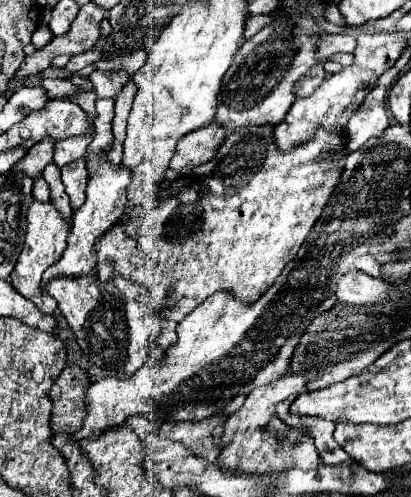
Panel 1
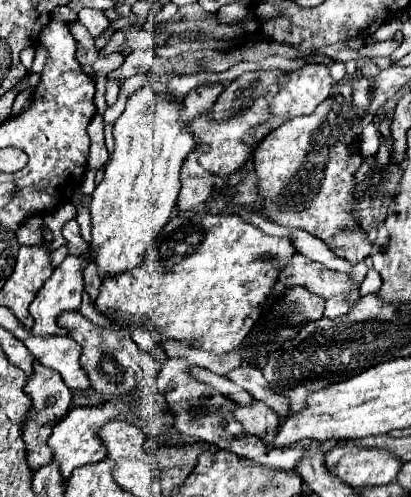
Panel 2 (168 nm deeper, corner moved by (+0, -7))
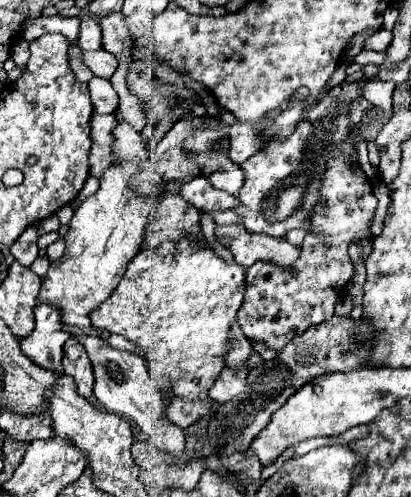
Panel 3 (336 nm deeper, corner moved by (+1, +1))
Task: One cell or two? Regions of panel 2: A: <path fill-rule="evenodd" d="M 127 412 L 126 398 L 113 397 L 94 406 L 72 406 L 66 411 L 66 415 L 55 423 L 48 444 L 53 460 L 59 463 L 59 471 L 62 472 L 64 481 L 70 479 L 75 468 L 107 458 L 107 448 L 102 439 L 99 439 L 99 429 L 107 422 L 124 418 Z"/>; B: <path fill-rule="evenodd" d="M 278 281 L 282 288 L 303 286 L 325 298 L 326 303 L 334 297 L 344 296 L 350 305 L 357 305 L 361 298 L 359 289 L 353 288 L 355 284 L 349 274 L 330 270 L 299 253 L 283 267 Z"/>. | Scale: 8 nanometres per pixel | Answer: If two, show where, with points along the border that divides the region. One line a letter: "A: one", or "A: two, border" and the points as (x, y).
A: one
B: one

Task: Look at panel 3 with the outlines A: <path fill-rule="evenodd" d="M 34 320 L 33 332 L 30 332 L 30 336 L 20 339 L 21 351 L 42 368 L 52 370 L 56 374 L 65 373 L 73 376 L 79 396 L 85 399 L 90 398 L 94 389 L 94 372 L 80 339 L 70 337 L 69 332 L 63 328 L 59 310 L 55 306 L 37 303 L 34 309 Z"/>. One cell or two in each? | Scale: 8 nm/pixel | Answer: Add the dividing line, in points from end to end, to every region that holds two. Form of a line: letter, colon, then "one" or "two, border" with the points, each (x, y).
A: two, border (70, 337), (62, 347), (61, 362), (63, 372)

